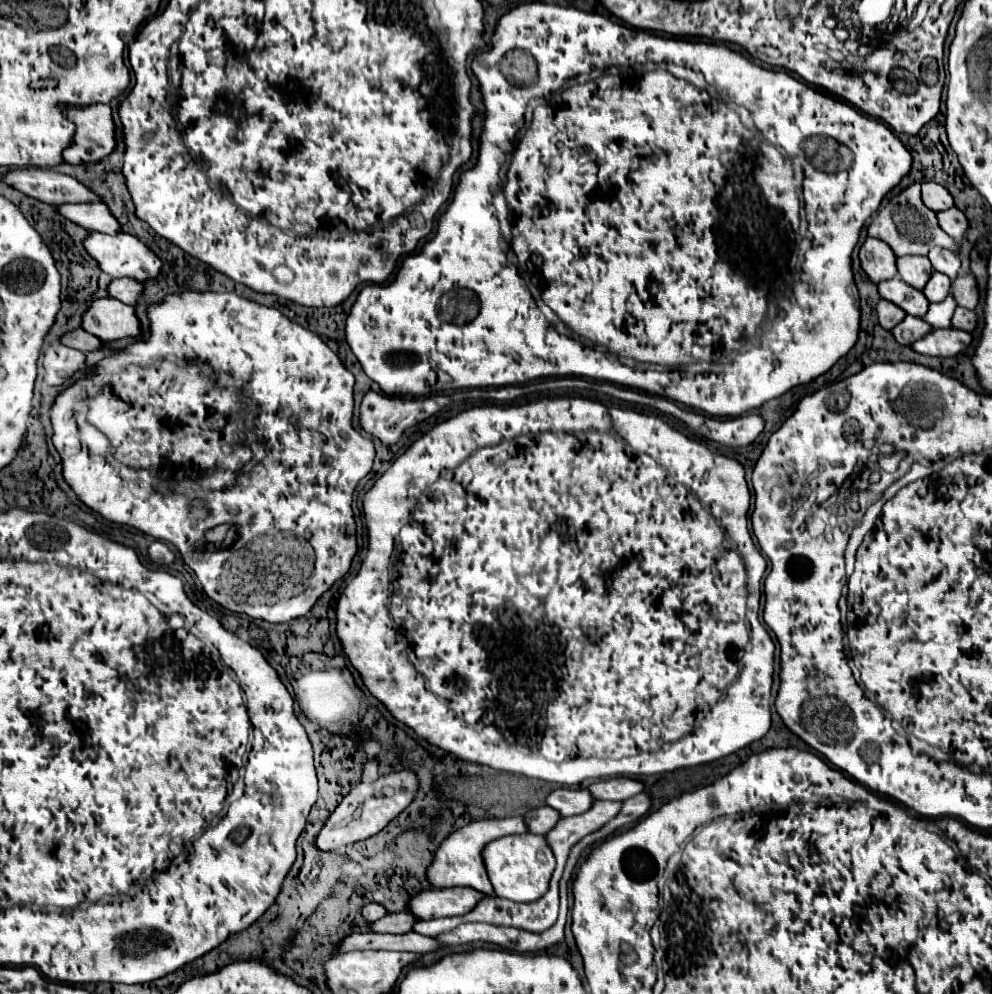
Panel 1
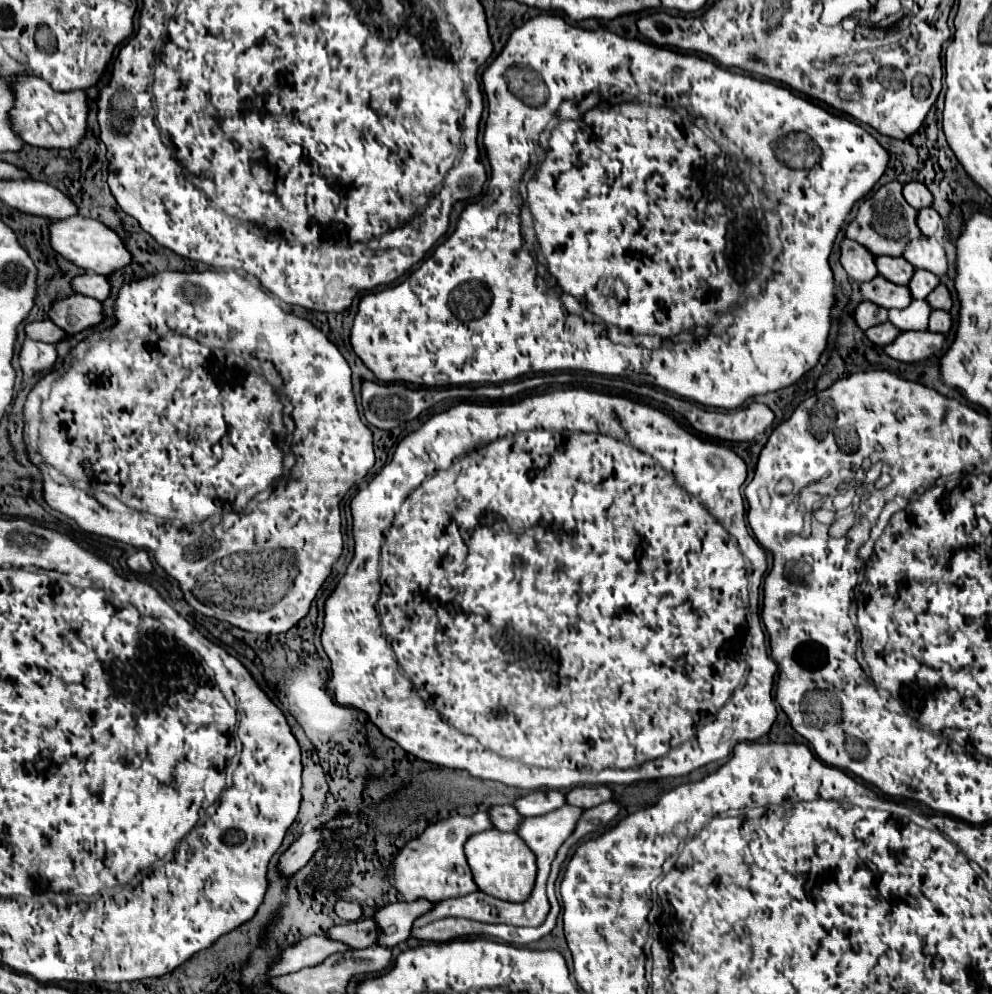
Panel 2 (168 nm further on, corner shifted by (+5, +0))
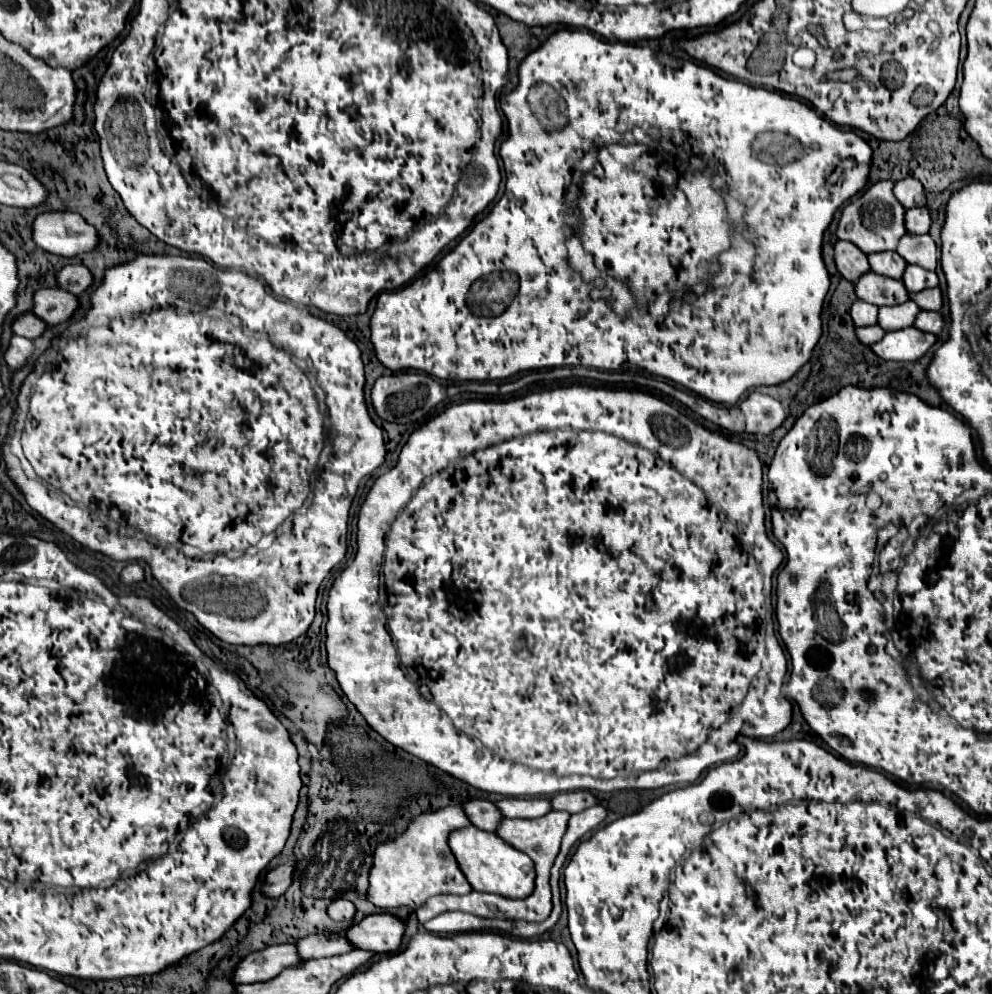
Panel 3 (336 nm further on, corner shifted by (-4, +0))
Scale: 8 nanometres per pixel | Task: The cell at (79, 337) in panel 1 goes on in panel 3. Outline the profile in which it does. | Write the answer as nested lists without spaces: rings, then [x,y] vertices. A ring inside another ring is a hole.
[[[33,312],[23,314],[23,316],[17,318],[15,324],[13,324],[13,332],[15,332],[17,336],[29,338],[29,340],[39,338],[39,336],[45,332],[45,328],[47,328],[47,324],[45,324],[39,316],[35,316]]]

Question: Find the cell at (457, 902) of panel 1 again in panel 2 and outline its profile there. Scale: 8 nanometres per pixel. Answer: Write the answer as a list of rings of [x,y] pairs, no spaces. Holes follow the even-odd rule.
[[[396,902],[396,904],[388,904],[388,906],[378,908],[374,912],[374,922],[376,922],[376,930],[378,930],[376,944],[382,946],[382,948],[394,948],[400,942],[408,940],[414,918],[422,916],[426,910],[430,910],[430,906],[434,906],[434,904],[428,904],[428,902],[412,902],[412,904],[410,902]]]

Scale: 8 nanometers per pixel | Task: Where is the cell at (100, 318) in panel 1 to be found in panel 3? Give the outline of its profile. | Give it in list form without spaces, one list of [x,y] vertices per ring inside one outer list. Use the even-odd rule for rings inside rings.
[[[43,288],[35,292],[33,312],[49,326],[67,322],[79,308],[79,298],[61,288]]]

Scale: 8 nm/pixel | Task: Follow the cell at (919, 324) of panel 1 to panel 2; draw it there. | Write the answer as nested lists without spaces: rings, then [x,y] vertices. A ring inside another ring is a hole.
[[[884,322],[884,324],[878,324],[878,326],[872,326],[870,330],[864,332],[866,338],[878,346],[886,346],[890,342],[894,342],[894,338],[900,334],[898,330],[894,330],[894,326],[890,326],[890,322]]]

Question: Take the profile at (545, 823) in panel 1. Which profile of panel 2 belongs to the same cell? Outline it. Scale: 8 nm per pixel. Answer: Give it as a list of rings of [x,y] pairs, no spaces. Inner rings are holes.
[[[490,806],[488,816],[492,826],[502,832],[514,832],[522,822],[522,816],[514,810],[514,806]]]

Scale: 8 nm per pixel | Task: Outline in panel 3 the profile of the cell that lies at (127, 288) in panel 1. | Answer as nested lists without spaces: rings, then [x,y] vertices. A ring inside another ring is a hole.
[[[71,264],[57,274],[57,282],[59,282],[59,288],[79,296],[93,284],[93,274],[81,264]]]

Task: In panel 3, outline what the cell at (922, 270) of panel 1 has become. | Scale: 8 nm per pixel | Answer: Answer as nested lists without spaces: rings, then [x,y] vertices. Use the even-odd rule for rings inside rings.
[[[877,252],[877,254],[869,254],[867,258],[871,262],[871,270],[887,278],[901,280],[903,270],[907,268],[907,262],[903,262],[903,258],[897,252]]]

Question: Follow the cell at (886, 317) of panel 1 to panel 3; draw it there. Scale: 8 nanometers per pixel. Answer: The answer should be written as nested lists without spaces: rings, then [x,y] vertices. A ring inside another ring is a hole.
[[[857,300],[851,306],[851,318],[853,318],[855,326],[873,326],[873,324],[877,324],[877,314],[879,314],[877,306],[861,302],[861,300]]]

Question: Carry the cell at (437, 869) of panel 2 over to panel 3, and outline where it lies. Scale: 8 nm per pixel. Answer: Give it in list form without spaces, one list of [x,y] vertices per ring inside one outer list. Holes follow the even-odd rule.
[[[447,806],[431,814],[417,816],[409,828],[397,836],[393,842],[381,844],[375,850],[375,862],[369,874],[369,890],[367,898],[379,908],[399,908],[411,906],[419,908],[433,896],[441,894],[469,894],[473,888],[467,878],[461,874],[459,864],[449,848],[449,834],[453,830],[461,830],[469,826],[471,820],[457,806]]]

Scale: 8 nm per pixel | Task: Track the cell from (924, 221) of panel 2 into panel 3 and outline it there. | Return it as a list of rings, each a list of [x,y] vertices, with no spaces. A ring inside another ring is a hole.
[[[911,208],[905,214],[905,222],[911,234],[927,234],[931,228],[931,214],[927,208]]]

